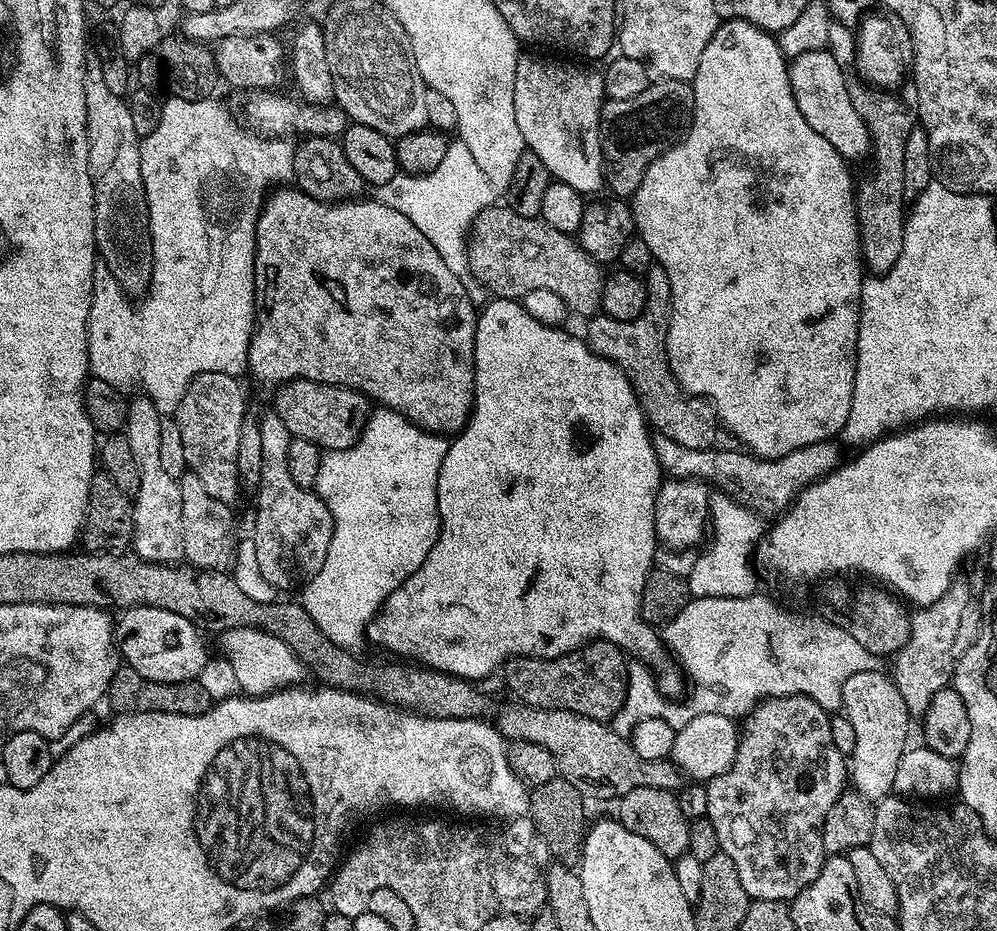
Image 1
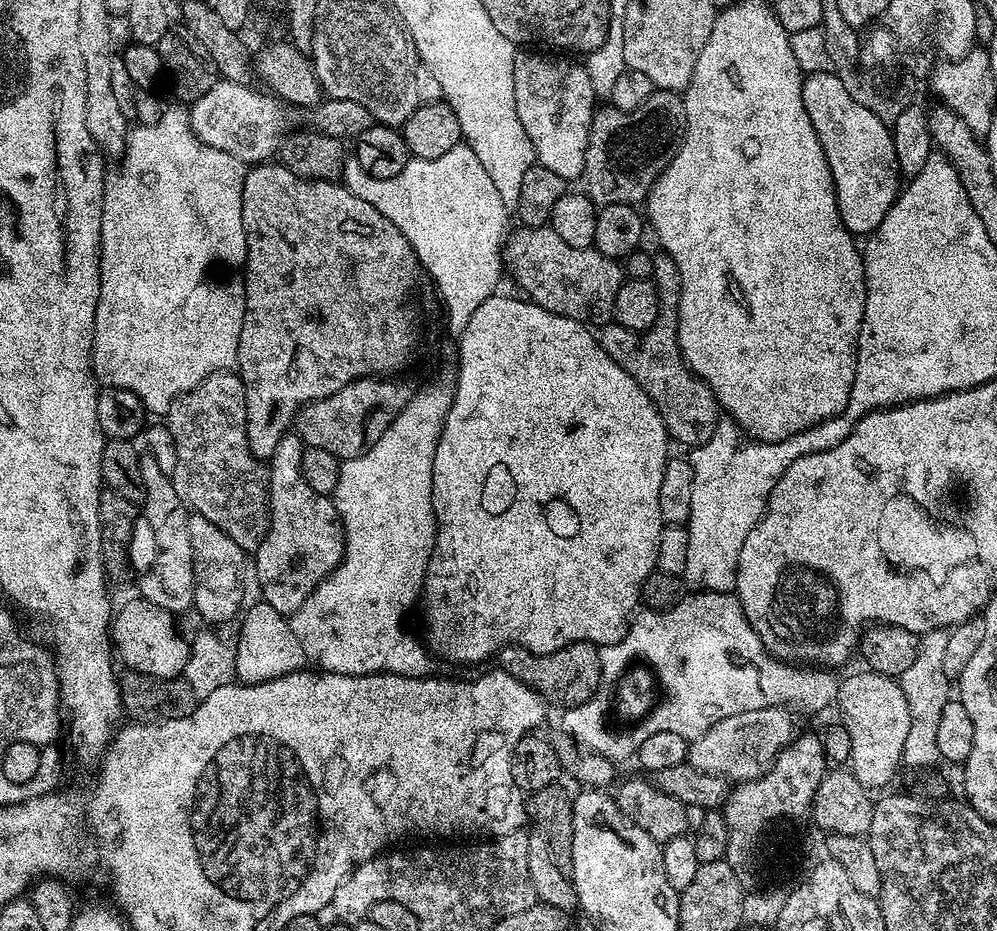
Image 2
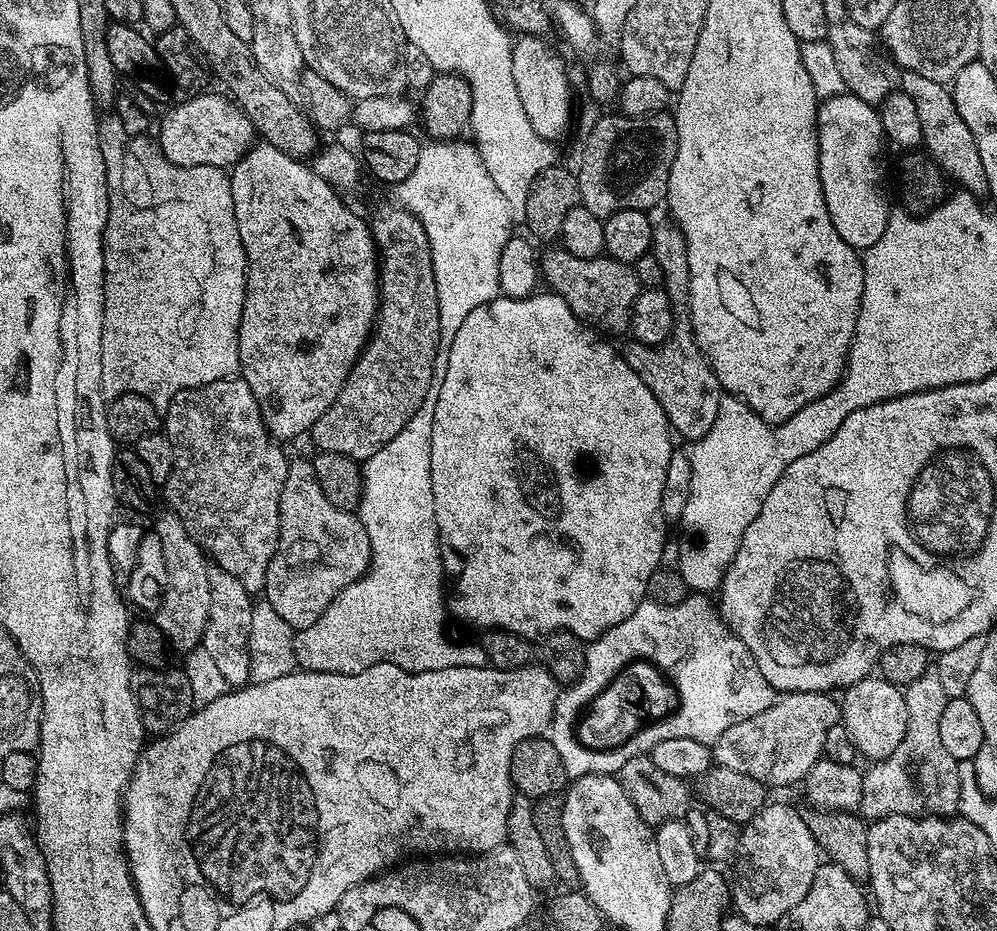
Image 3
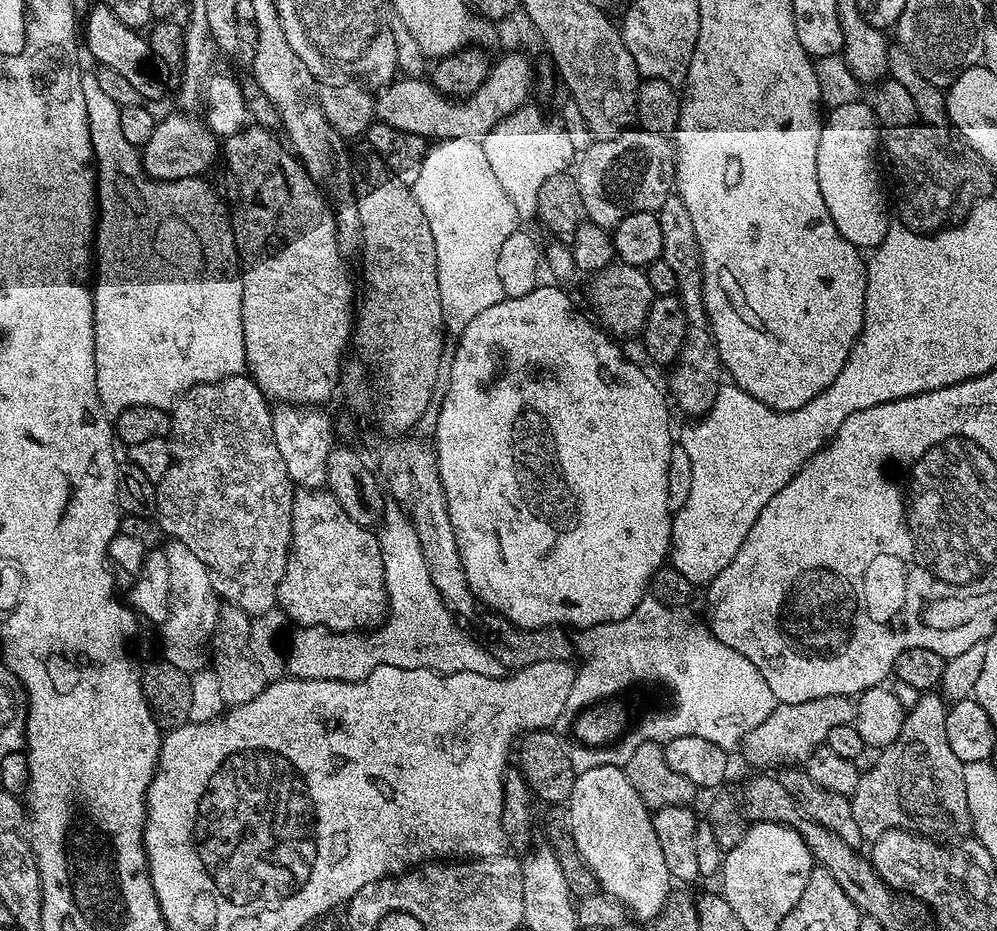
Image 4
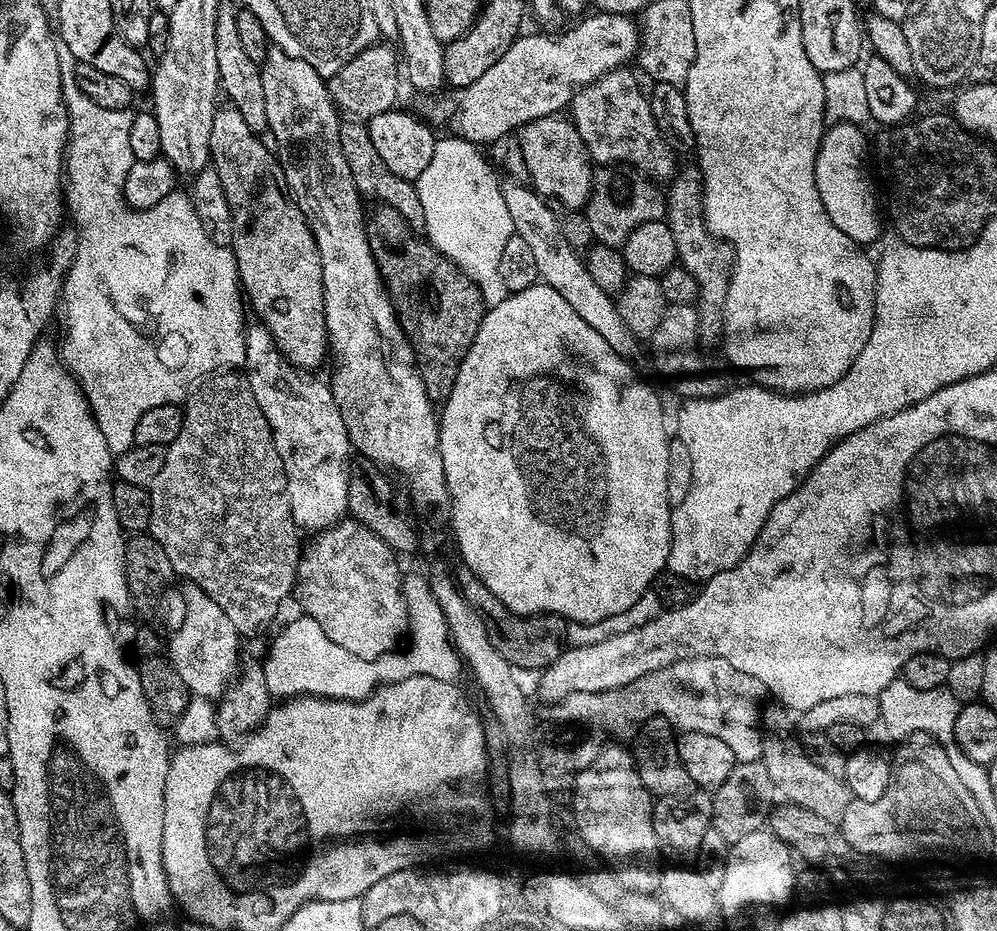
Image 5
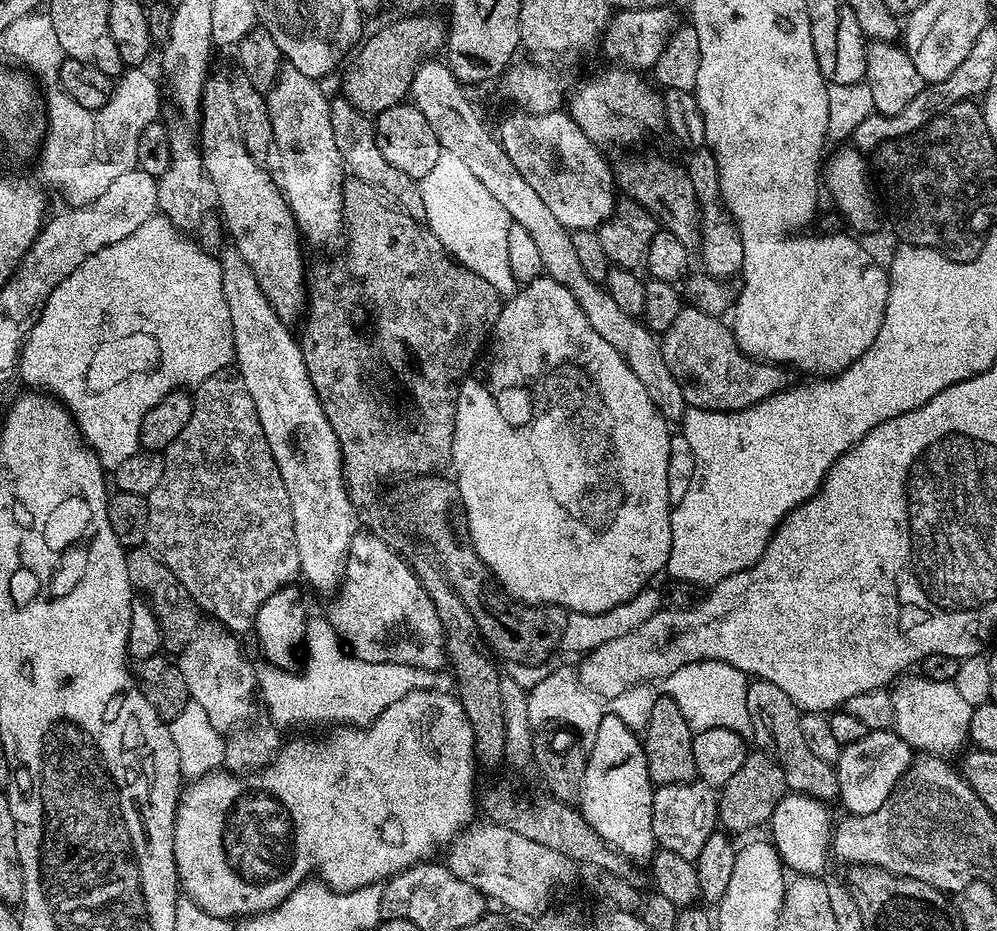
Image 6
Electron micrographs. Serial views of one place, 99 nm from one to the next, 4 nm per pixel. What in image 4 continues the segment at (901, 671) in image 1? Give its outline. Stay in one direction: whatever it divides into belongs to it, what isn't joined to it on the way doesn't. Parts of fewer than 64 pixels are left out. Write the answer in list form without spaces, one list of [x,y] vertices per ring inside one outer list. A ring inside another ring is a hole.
[[[921,695],[917,703],[907,709],[900,736],[877,755],[880,757],[876,765],[861,775],[850,799],[854,818],[865,841],[877,840],[884,832],[895,828],[907,828],[909,832],[919,832],[933,838],[960,838],[971,829],[972,819],[966,806],[966,782],[962,782],[964,763],[954,755],[954,750],[950,750],[950,742],[946,742],[947,713],[943,695]]]

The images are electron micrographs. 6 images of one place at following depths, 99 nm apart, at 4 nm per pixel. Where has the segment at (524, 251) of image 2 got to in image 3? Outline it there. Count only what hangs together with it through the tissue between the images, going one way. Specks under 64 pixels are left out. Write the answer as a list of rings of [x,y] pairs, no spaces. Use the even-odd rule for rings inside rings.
[[[562,248],[550,251],[540,262],[540,274],[555,295],[560,296],[571,312],[599,333],[620,334],[631,325],[632,308],[642,291],[635,269],[628,264],[602,255],[598,258],[575,258]]]

